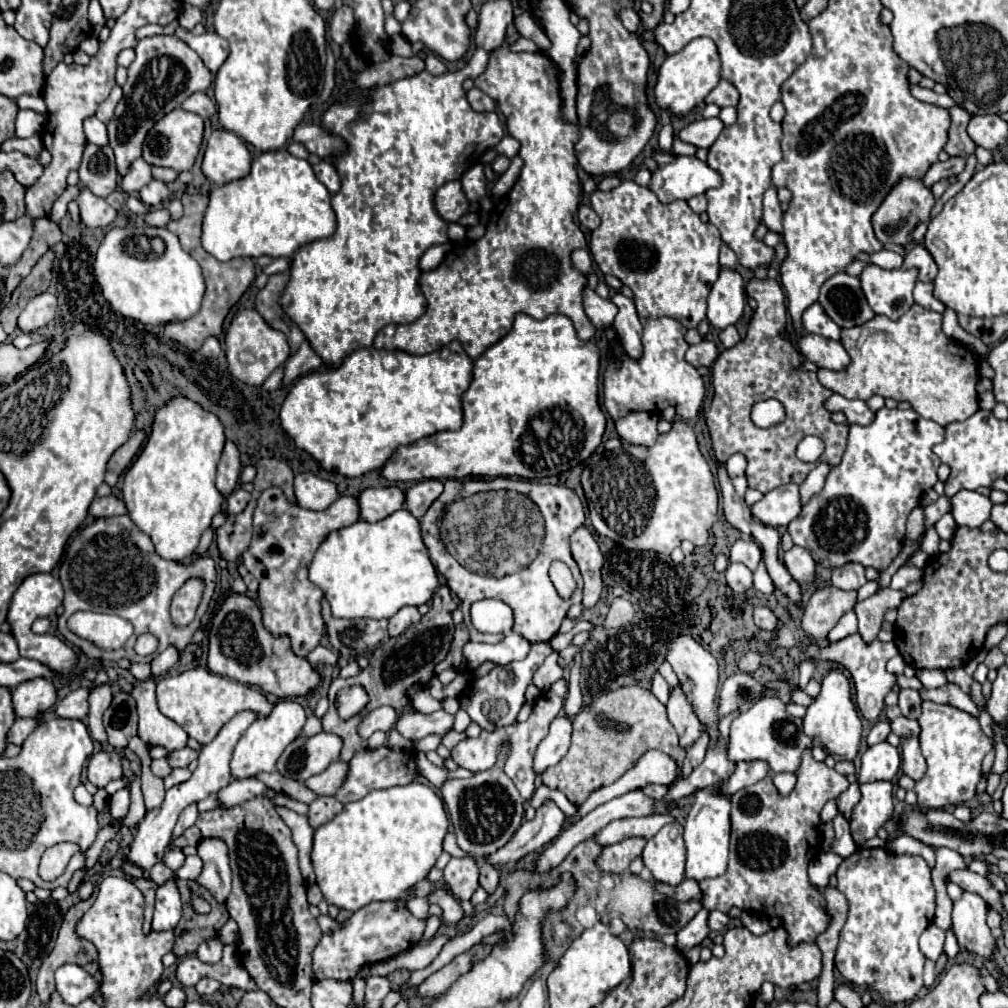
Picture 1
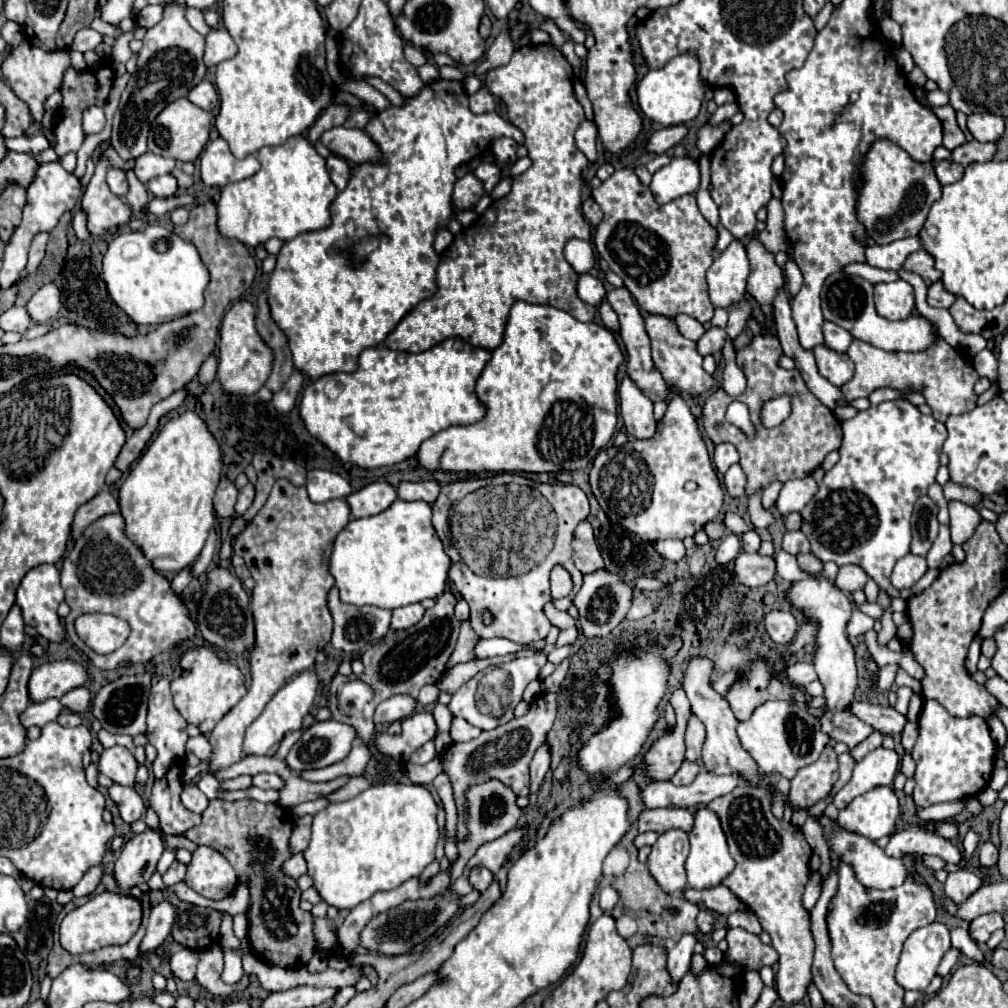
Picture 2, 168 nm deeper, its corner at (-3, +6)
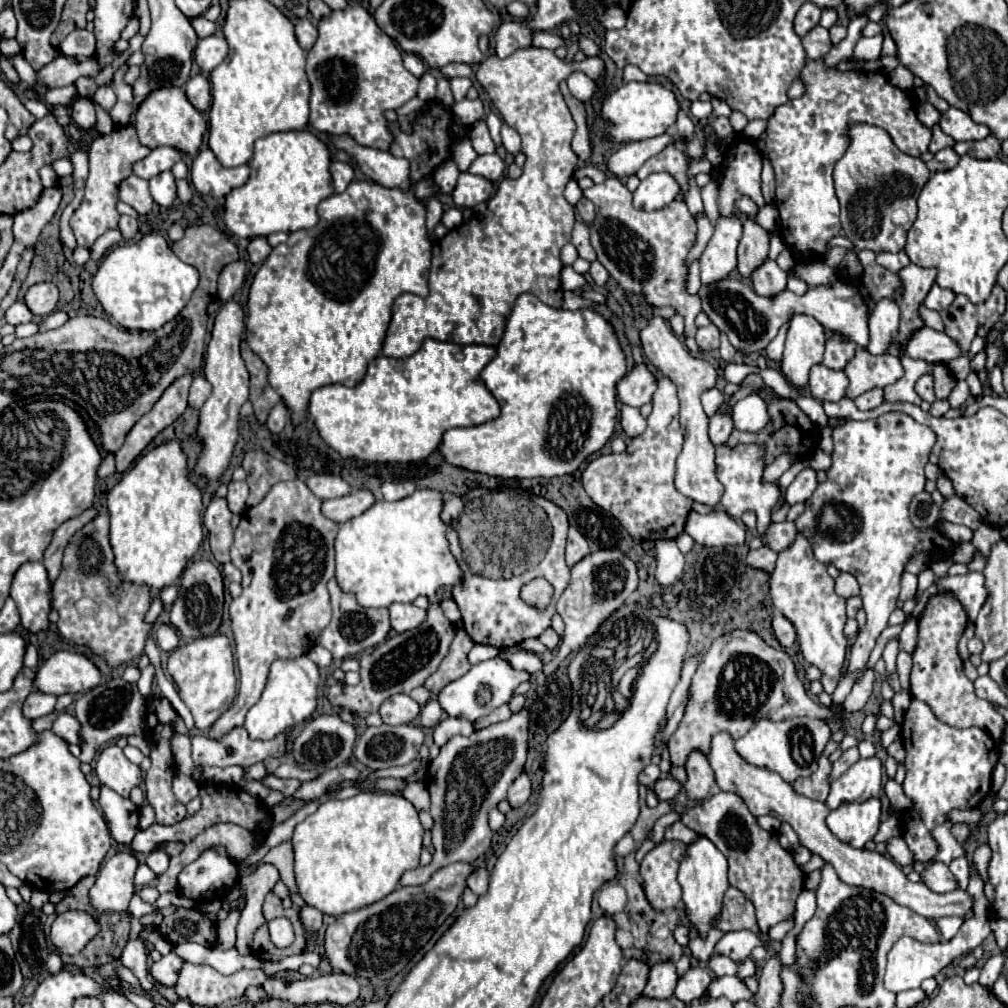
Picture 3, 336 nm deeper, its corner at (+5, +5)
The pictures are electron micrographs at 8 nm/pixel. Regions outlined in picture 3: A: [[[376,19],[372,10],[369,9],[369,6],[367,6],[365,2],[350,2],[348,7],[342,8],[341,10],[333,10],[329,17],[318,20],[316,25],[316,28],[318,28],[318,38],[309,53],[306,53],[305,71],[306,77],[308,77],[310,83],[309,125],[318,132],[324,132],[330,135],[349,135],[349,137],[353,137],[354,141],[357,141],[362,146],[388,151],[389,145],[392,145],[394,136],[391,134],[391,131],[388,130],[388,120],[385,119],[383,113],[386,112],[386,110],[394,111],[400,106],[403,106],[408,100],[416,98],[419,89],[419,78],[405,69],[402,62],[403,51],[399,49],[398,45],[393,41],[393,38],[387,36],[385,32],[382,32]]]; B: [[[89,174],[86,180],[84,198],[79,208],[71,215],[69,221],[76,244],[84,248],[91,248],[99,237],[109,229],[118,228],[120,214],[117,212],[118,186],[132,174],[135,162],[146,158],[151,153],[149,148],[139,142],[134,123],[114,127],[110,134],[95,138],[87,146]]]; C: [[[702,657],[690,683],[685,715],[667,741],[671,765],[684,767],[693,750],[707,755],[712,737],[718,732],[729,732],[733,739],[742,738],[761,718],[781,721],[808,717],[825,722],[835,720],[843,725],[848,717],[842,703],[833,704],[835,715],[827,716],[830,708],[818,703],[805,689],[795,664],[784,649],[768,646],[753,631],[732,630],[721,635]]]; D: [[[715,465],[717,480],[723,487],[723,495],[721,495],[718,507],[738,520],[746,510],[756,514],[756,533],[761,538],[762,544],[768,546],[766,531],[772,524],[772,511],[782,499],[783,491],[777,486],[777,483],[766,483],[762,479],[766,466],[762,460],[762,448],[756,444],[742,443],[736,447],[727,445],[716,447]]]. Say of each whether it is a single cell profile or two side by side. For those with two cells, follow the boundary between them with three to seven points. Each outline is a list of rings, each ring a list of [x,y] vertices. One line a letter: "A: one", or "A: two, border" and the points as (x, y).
A: one
B: one
C: one
D: one

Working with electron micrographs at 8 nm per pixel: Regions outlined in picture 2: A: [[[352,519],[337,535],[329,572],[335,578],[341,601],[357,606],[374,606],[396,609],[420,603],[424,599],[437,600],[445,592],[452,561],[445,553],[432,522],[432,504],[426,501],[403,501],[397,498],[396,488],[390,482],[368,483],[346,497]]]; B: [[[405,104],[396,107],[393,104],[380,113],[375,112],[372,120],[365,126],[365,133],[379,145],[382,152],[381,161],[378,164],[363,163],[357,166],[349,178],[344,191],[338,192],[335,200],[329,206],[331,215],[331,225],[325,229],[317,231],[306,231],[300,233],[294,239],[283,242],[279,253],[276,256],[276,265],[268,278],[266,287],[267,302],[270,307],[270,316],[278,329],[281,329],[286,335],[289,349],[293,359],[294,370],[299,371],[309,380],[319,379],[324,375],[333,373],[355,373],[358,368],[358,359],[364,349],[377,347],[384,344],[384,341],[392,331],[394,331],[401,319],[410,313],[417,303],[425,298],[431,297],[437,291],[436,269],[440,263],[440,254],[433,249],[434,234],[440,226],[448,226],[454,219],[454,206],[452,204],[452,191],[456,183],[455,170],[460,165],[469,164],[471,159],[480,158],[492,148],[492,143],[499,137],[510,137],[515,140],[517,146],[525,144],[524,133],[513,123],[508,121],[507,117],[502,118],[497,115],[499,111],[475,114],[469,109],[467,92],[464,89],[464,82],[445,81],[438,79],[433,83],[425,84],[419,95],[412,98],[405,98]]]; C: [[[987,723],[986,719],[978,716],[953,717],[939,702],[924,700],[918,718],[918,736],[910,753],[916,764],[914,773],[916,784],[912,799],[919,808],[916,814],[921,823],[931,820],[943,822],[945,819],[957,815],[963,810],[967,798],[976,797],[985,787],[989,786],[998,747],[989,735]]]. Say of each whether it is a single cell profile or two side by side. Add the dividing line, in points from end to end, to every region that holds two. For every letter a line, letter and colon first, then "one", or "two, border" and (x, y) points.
A: two, border (398, 498), (377, 514), (352, 518)
B: one
C: two, border (964, 800), (957, 798), (948, 802), (939, 802), (919, 808)

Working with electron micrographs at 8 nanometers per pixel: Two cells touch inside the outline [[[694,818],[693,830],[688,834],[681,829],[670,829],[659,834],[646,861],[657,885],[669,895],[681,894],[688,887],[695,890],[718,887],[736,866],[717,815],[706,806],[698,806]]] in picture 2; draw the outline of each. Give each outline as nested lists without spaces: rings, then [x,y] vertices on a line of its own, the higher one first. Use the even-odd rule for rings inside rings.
[[[698,806],[694,811],[694,818],[693,830],[688,833],[690,850],[684,866],[688,887],[695,890],[712,889],[722,885],[722,881],[735,869],[736,864],[717,815],[706,806]]]
[[[670,829],[659,834],[647,858],[652,877],[665,893],[681,894],[688,888],[685,862],[689,854],[688,834],[681,829]]]

